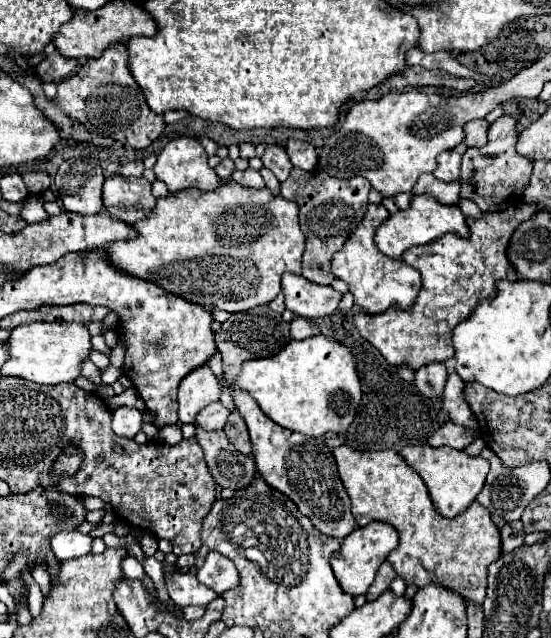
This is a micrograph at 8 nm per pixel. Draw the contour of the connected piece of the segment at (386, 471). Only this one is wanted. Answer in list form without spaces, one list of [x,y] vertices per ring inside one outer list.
[[[340,446],[332,454],[336,458],[340,480],[344,482],[344,488],[350,496],[352,516],[356,518],[358,526],[366,526],[368,522],[378,520],[378,522],[386,522],[396,528],[396,532],[400,536],[400,544],[390,552],[388,562],[398,572],[398,576],[402,576],[408,584],[414,584],[418,588],[422,588],[426,584],[440,584],[444,588],[458,592],[466,600],[474,600],[476,604],[482,604],[482,600],[486,596],[488,566],[494,560],[498,560],[498,556],[500,556],[500,532],[492,524],[490,512],[482,504],[474,502],[462,516],[456,516],[452,520],[440,516],[432,506],[432,500],[428,496],[428,490],[426,490],[422,478],[394,450],[362,452],[362,450],[352,450],[348,446]]]

